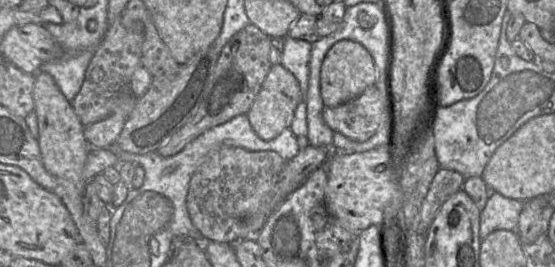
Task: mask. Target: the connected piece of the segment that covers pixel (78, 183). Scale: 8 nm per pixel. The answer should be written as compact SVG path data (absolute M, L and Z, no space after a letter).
M46 73L35 75L33 87L33 112L36 114L37 137L44 168L51 175L72 182L84 194L88 181L83 179L83 170L91 147L84 137L85 126L75 114L71 102L64 96L53 77Z

